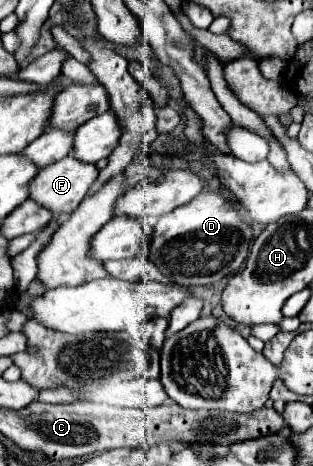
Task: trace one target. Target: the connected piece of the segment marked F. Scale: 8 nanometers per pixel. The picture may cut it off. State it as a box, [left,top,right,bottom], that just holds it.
[29,156,99,214]

